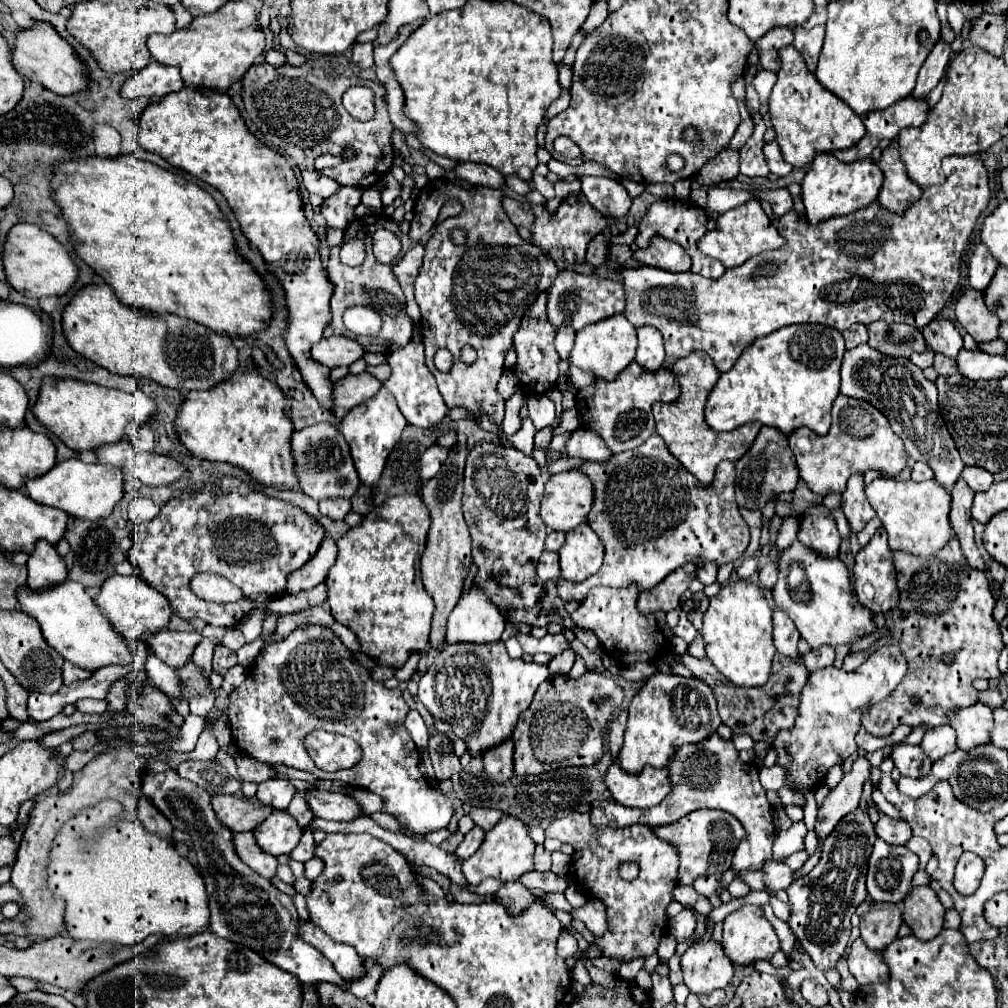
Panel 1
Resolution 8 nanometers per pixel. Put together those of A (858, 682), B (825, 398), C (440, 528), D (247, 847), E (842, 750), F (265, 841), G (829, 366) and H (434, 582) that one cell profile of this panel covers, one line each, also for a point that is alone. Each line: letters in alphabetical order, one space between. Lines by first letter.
A E
B G
C H
D
F

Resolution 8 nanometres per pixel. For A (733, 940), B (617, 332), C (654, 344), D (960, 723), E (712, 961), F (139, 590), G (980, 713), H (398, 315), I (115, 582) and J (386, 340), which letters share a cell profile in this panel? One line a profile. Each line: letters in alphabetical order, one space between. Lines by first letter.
A
B
C
D G
E
F I
H J

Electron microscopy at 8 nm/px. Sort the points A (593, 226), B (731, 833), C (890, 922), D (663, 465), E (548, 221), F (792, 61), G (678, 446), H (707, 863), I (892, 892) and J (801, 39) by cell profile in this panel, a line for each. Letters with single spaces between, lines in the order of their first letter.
A E
B H
C
D
F
G
I
J

